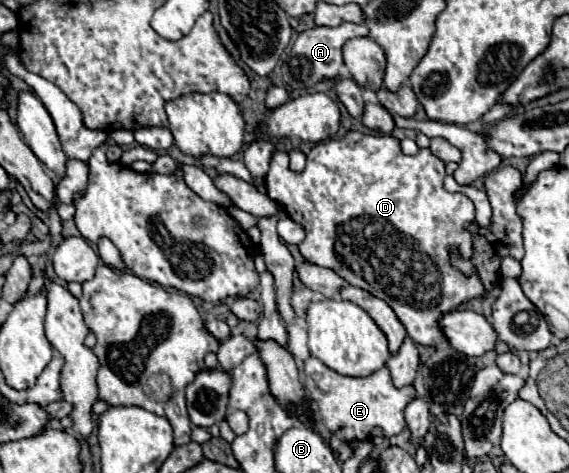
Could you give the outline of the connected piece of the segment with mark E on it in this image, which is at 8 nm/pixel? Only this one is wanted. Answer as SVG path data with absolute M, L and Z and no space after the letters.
M317 357L305 359L301 367L301 379L305 391L315 401L317 419L335 435L339 441L363 441L371 439L373 431L381 431L383 437L399 435L405 429L403 411L415 399L415 387L405 385L397 389L391 383L387 367L367 377L345 377L323 365Z

